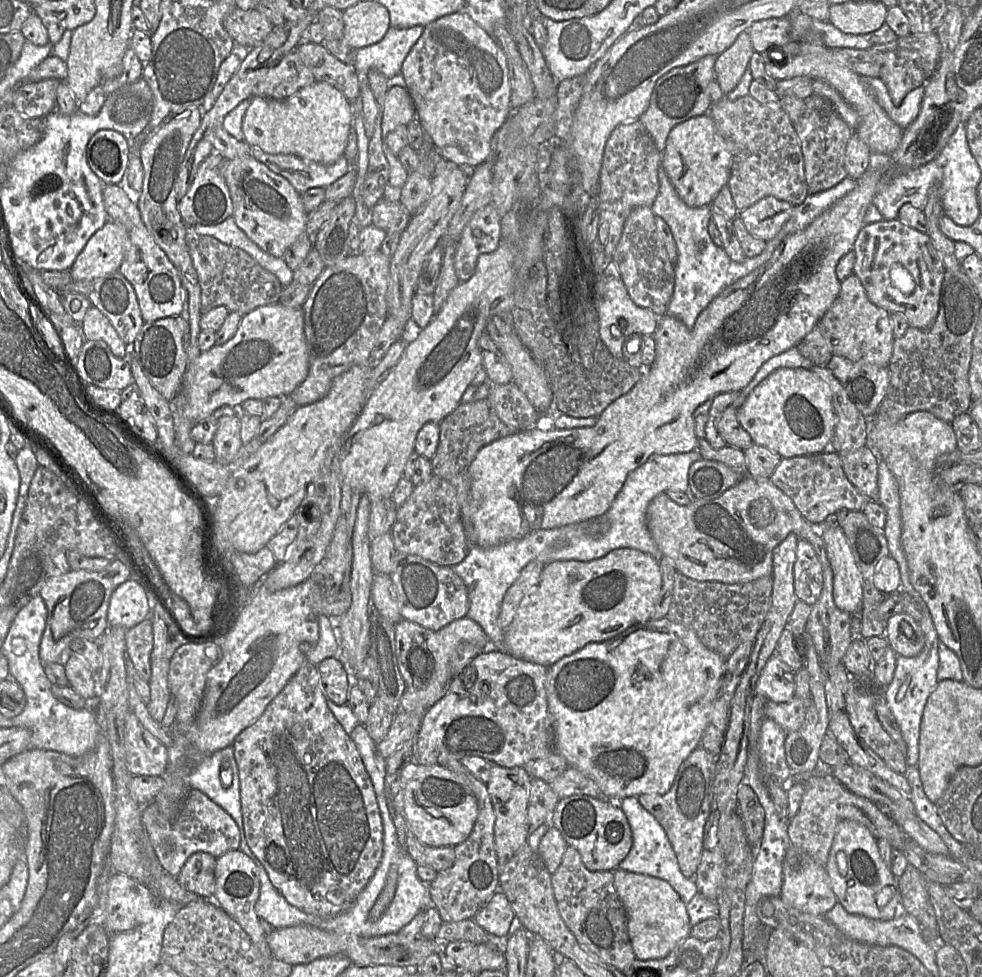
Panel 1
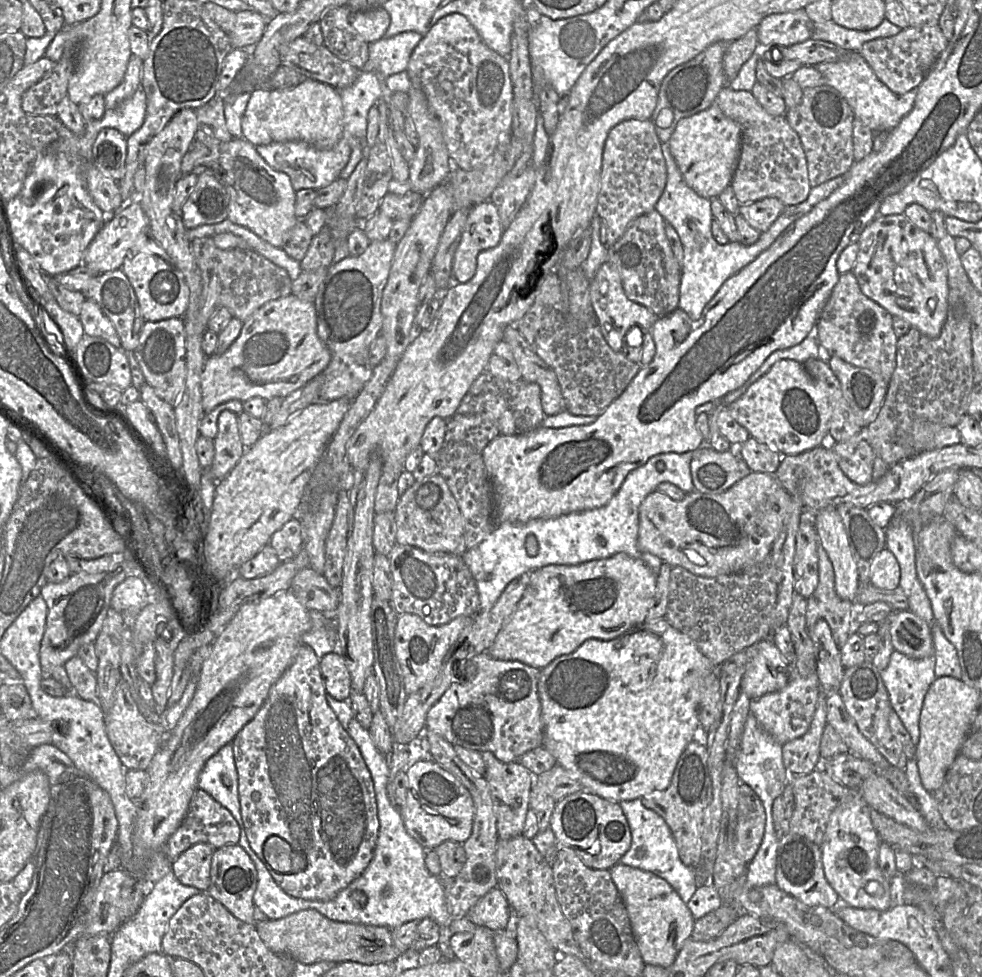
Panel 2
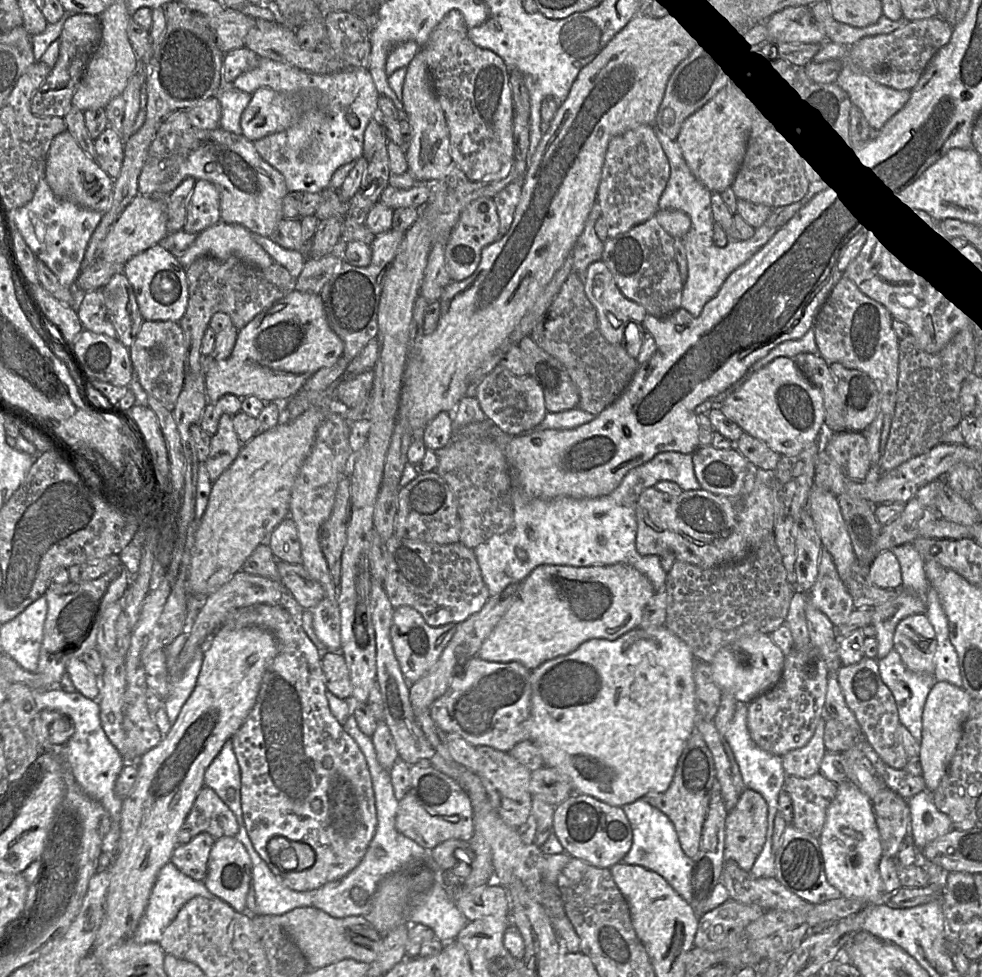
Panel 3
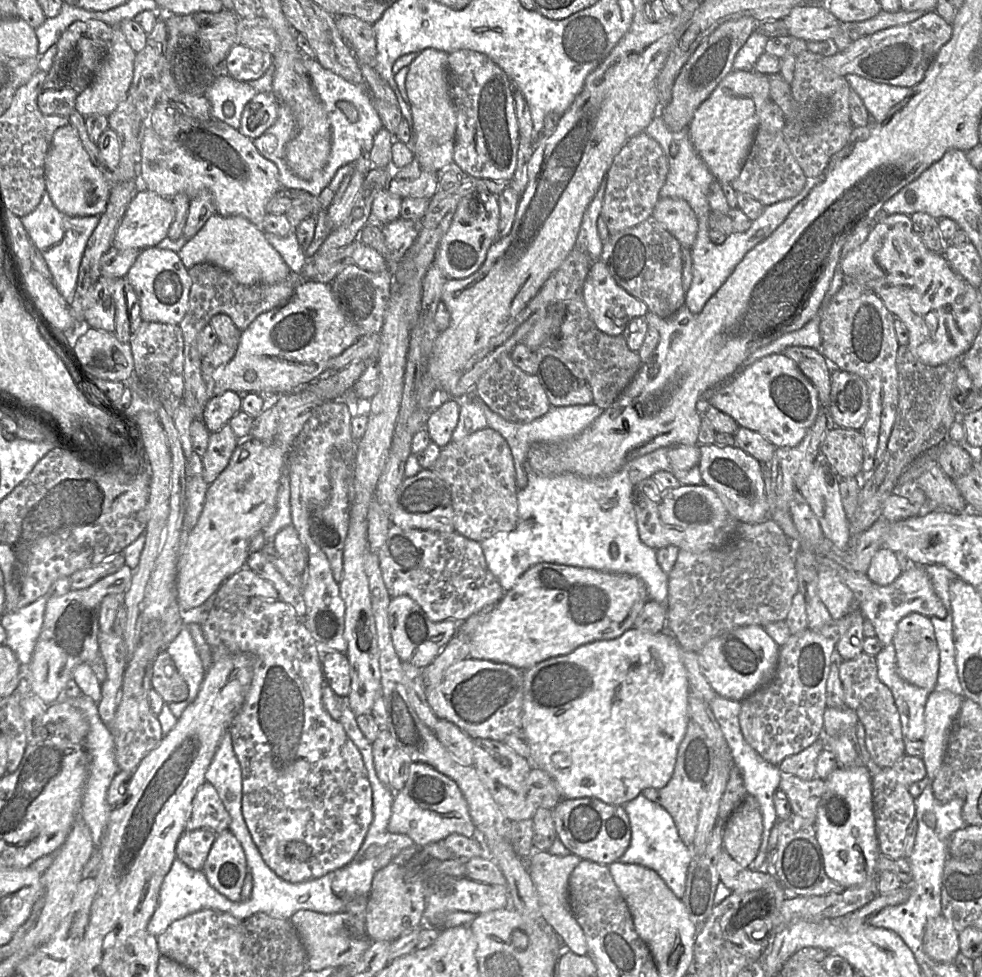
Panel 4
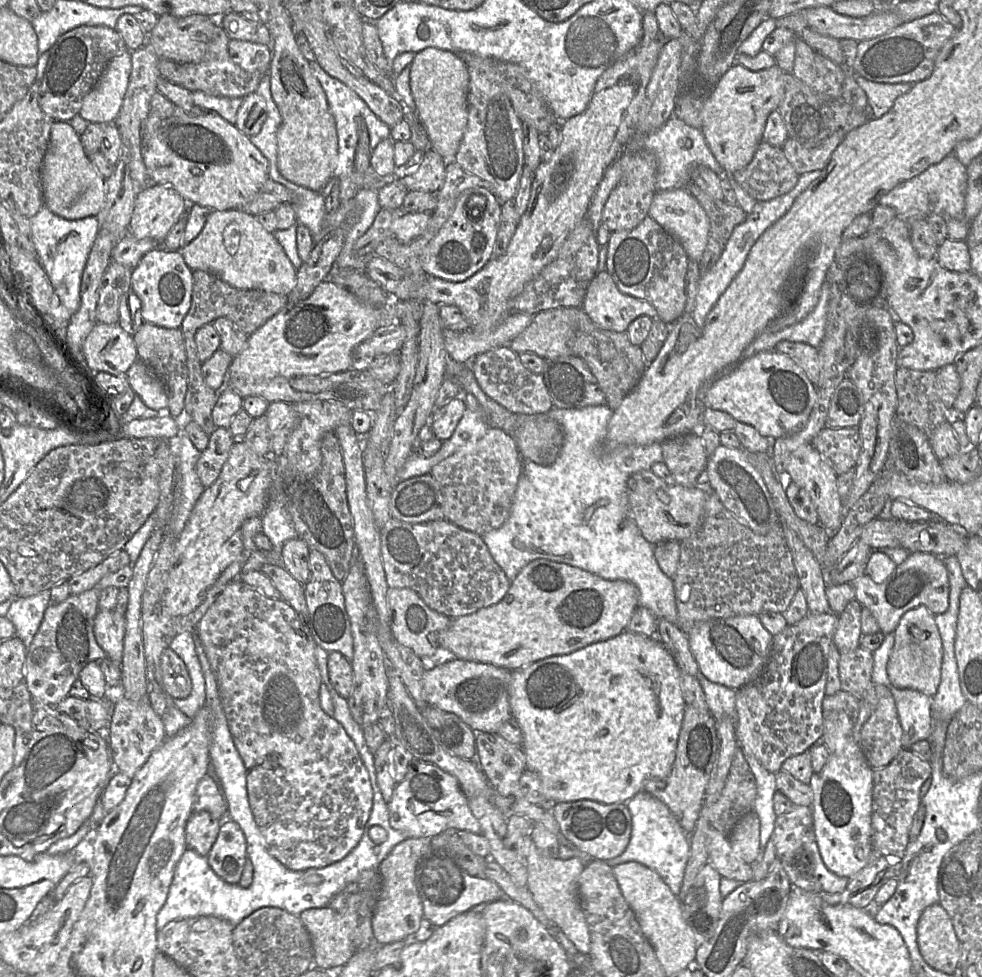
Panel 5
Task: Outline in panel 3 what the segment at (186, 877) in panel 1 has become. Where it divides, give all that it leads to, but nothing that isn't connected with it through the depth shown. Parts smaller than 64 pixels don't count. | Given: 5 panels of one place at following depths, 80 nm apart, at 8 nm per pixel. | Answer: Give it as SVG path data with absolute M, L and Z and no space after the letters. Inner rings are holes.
M200 833L186 844L177 844L170 862L181 873L193 880L204 881L208 857L214 841L215 839L210 834Z

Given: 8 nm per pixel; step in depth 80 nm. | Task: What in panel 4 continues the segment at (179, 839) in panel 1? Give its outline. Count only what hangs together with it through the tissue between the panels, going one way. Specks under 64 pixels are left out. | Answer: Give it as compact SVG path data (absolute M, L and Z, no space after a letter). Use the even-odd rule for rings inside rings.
M205 782L192 802L185 831L210 829L216 834L229 829L231 818L215 787Z

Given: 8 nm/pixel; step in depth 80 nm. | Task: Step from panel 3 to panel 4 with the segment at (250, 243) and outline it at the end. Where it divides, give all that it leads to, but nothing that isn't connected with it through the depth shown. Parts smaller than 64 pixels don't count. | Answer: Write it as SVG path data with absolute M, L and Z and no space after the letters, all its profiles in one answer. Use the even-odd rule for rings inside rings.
M212 215L177 253L187 269L196 264L211 263L228 272L243 285L274 284L284 281L291 274L282 257L266 240L263 229L243 216Z

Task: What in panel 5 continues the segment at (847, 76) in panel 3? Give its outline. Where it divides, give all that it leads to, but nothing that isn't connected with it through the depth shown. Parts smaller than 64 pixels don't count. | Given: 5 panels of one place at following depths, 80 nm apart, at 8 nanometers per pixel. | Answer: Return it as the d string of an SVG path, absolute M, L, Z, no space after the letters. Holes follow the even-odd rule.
M855 75L855 80L865 91L874 118L885 115L893 107L895 100L909 92L914 85L912 83L879 83L860 75Z

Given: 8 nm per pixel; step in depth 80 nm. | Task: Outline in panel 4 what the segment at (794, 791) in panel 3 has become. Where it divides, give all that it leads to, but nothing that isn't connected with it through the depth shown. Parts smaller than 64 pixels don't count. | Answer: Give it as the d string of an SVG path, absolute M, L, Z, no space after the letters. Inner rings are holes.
M783 775L779 784L790 802L794 814L815 824L818 805L825 792L825 782L820 778L804 781L794 775Z

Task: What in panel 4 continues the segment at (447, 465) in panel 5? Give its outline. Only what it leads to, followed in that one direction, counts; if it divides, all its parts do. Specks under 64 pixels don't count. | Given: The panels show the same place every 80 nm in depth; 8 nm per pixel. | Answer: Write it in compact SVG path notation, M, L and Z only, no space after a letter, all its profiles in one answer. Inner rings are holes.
M485 428L460 441L449 442L442 448L432 470L449 487L454 510L455 532L481 543L499 532L510 532L516 528L518 500L515 466L508 443L497 431Z

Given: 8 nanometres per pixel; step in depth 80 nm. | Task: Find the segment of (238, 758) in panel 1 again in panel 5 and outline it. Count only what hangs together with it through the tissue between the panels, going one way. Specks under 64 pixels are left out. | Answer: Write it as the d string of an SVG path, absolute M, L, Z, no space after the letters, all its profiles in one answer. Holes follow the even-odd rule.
M239 579L227 584L215 602L196 626L196 633L204 647L214 672L220 701L228 721L234 745L246 769L247 797L254 820L264 836L268 852L286 868L303 871L309 868L323 868L342 860L359 843L369 819L373 791L369 774L355 744L343 726L327 715L320 705L321 674L315 658L316 643L307 625L304 625L296 611L282 598L269 598Z

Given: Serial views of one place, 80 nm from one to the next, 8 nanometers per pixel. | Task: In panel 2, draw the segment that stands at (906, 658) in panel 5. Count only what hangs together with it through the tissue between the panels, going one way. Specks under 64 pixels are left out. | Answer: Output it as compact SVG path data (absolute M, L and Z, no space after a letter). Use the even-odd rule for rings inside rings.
M907 610L894 611L889 620L895 651L912 659L923 659L934 653L931 626L922 618Z

